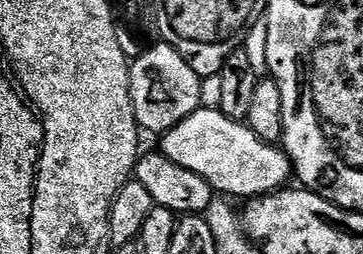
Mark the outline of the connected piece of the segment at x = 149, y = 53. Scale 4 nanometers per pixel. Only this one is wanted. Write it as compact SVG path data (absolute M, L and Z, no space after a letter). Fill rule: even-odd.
M158 42L157 46L149 49L146 48L131 65L130 77L130 95L134 104L135 121L144 132L156 133L162 135L171 130L174 126L185 119L195 110L200 108L202 78L197 76L196 72L181 58L181 55L172 45Z

